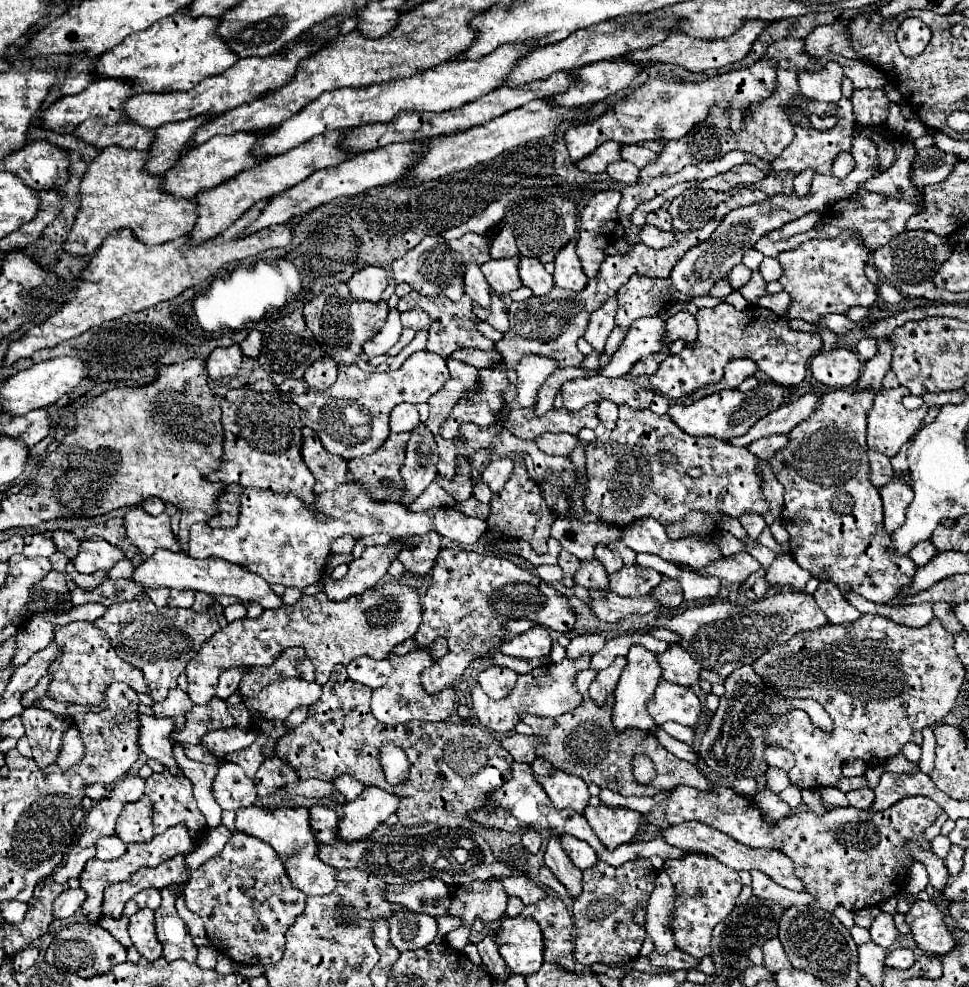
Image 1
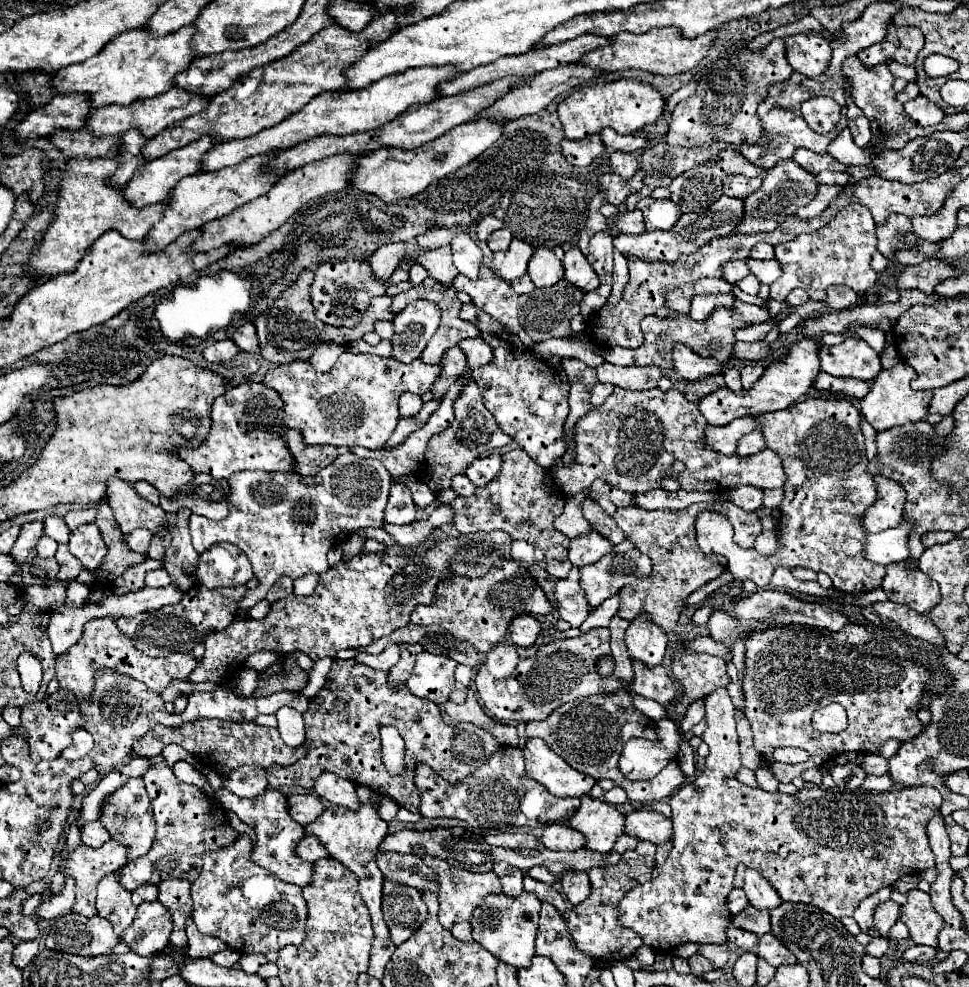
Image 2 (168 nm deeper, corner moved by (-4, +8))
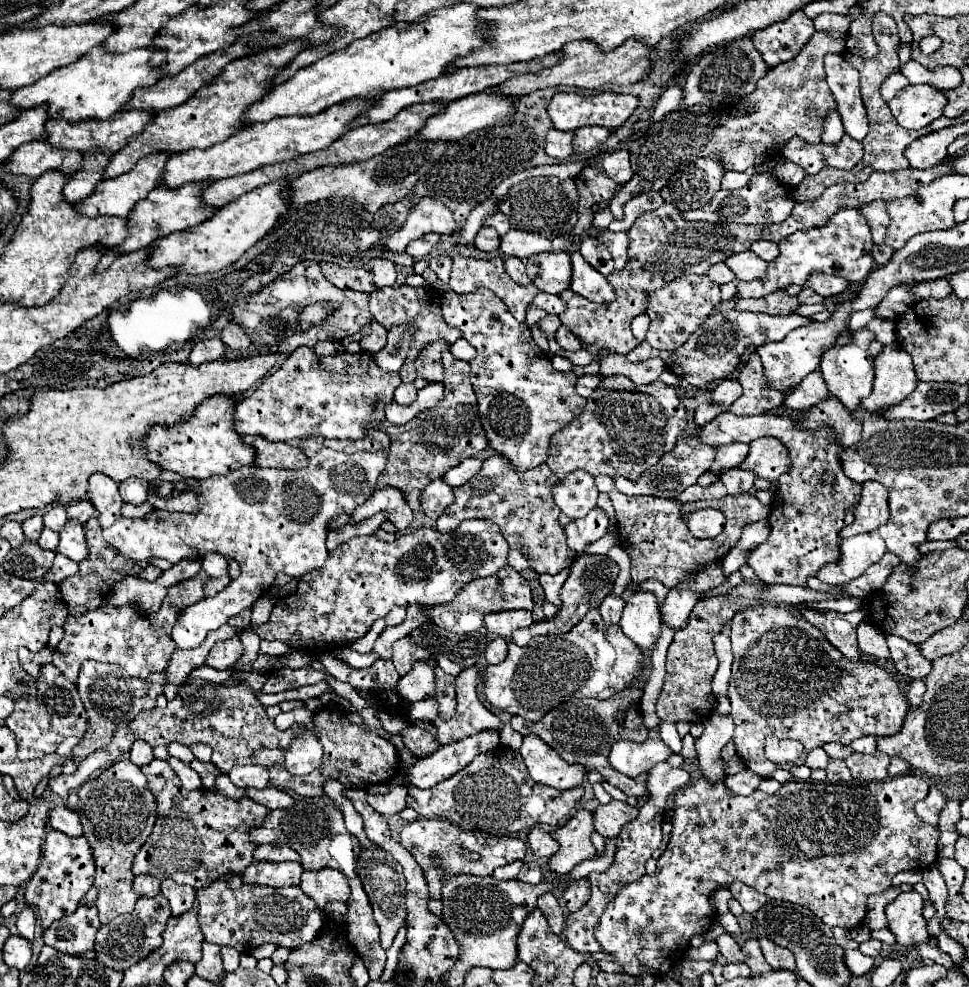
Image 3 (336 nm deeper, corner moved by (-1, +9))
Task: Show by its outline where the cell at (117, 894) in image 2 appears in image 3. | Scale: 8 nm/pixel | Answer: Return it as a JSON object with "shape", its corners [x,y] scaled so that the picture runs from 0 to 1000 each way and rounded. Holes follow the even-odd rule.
{"shape":[[[128,768],[83,796],[78,823],[87,839],[87,849],[93,853],[97,865],[101,930],[105,936],[109,936],[120,928],[138,922],[138,916],[144,908],[136,900],[136,871],[157,843],[161,831],[161,809],[155,802],[151,786],[144,782],[144,778]]]}

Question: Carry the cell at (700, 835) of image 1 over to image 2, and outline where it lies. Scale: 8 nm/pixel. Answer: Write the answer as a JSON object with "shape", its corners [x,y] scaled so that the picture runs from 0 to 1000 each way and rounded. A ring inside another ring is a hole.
{"shape":[[[655,822],[647,824],[645,844],[655,846],[659,850],[672,852],[676,856],[688,854],[695,850],[695,830],[676,822]]]}

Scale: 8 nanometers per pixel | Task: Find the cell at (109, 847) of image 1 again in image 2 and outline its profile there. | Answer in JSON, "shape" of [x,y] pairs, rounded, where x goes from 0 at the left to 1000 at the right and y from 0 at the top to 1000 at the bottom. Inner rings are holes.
{"shape":[[[102,832],[88,834],[84,840],[84,852],[92,858],[104,858],[106,854],[110,854],[115,850],[117,848],[112,848],[112,842],[108,842],[108,838]]]}

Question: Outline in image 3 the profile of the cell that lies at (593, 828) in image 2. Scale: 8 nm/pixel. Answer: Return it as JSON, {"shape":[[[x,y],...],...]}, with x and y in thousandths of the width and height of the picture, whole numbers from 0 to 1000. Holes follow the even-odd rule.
{"shape":[[[596,821],[586,835],[572,841],[568,847],[578,855],[578,861],[566,869],[566,881],[574,886],[586,886],[601,871],[613,869],[615,859],[609,853],[609,845],[613,843],[611,823]]]}

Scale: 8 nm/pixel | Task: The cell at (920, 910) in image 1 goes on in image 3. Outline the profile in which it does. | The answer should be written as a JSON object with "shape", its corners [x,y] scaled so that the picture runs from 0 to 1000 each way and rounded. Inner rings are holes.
{"shape":[[[931,904],[914,918],[916,942],[925,948],[929,958],[945,958],[958,954],[956,932],[951,928],[954,912],[947,904]]]}

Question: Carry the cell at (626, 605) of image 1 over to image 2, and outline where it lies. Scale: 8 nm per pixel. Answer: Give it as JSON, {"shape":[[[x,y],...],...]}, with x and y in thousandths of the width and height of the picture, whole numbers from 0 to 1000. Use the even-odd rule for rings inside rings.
{"shape":[[[591,574],[587,579],[585,587],[575,589],[573,601],[575,601],[575,621],[577,621],[577,625],[587,629],[589,635],[598,635],[606,627],[610,615],[608,615],[608,609],[604,607],[604,599],[600,599],[595,574]]]}

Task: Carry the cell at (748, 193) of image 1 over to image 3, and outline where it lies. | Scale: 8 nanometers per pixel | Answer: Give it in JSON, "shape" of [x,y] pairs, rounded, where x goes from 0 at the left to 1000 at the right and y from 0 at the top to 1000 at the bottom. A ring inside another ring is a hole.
{"shape":[[[778,170],[770,172],[770,174],[755,174],[755,172],[751,172],[751,174],[747,176],[747,180],[745,180],[745,190],[749,190],[749,193],[757,193],[757,190],[770,188],[772,182],[774,182],[774,178],[776,178],[778,174],[780,174]]]}

